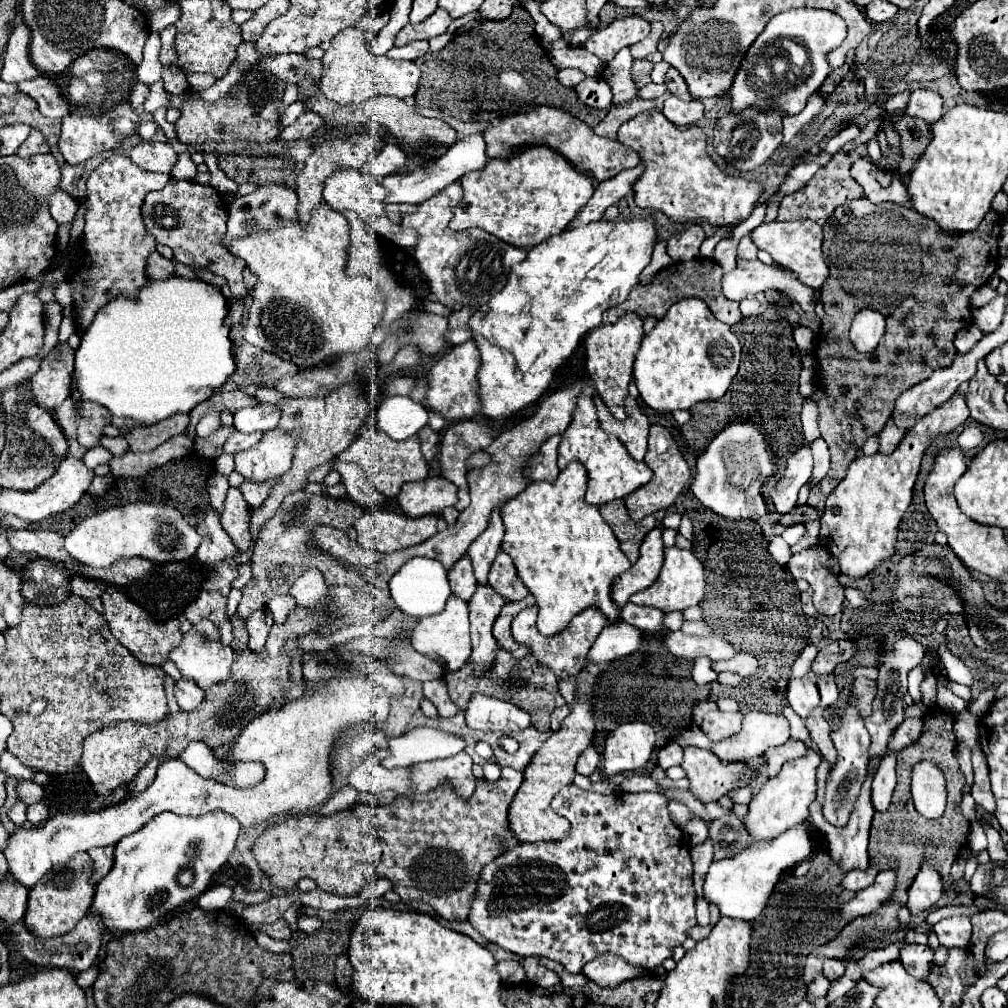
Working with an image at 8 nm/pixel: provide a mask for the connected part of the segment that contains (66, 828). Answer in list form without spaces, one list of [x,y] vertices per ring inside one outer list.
[[[331,680],[315,684],[307,696],[289,700],[277,712],[265,712],[247,724],[237,738],[231,756],[225,762],[261,762],[265,764],[265,778],[247,790],[223,786],[209,778],[193,774],[181,760],[163,760],[157,768],[153,784],[139,796],[123,800],[117,806],[99,812],[65,812],[49,818],[41,826],[23,826],[11,834],[5,858],[13,878],[33,888],[53,866],[65,864],[75,852],[87,852],[95,846],[115,846],[123,836],[137,832],[155,814],[173,812],[185,816],[201,816],[207,812],[227,812],[235,816],[242,830],[255,840],[269,826],[296,814],[318,814],[317,807],[323,804],[331,792],[329,756],[335,740],[347,726],[385,720],[389,712],[389,696],[375,680]]]

